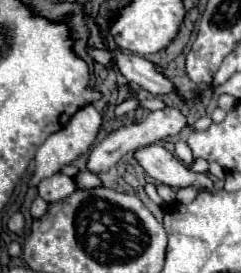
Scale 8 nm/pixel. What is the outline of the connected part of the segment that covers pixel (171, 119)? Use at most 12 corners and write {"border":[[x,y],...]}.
{"border":[[167,106],[145,120],[123,126],[95,144],[87,168],[113,168],[121,156],[187,126],[185,116]]}

